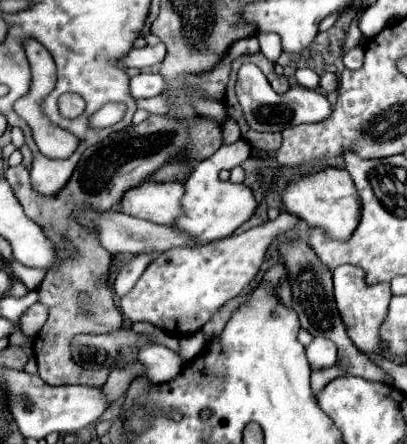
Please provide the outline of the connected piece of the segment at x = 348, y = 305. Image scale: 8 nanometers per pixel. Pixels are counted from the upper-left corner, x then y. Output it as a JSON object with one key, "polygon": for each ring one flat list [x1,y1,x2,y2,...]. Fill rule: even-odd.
{"polygon":[[343,264,333,270,333,296,339,310,339,316,347,328,347,334,351,342,363,352,363,354,383,354,381,340,379,340,379,326,383,318,387,316,387,306,391,300,391,288,389,284,367,284,365,282,365,270]]}

